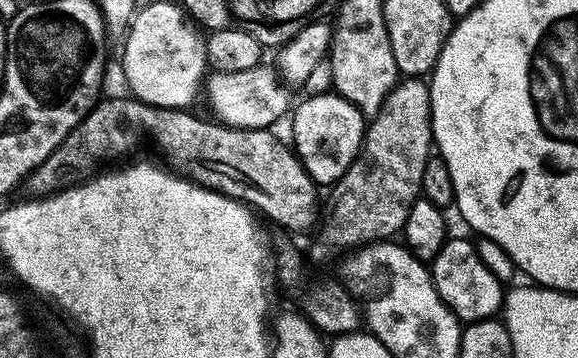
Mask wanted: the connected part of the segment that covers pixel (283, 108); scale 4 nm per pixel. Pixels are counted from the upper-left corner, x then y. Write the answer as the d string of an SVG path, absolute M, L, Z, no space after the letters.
M260 64L256 68L248 68L248 72L228 72L227 74L213 73L208 80L208 92L210 88L210 104L214 108L213 114L217 121L235 126L241 130L265 130L273 127L273 122L278 122L282 117L289 115L292 110L290 102L291 87L284 81L283 75L277 69L274 70L267 64Z

